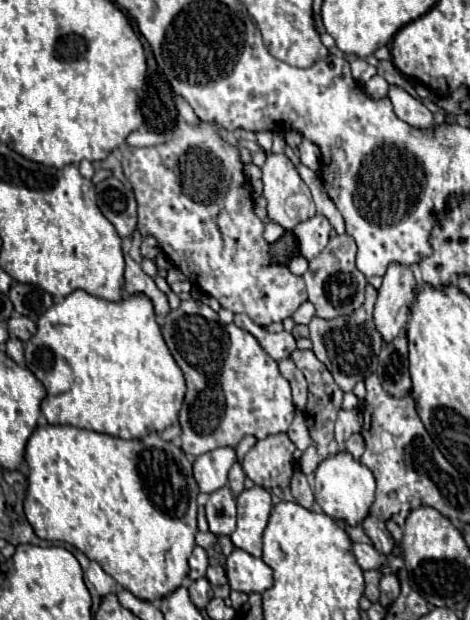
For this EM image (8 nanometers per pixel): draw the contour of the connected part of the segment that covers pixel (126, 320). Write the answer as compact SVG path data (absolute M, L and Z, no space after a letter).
M76 290L62 302L56 302L38 318L38 332L24 344L26 368L44 384L48 396L42 402L42 414L52 426L86 428L116 438L144 438L150 432L162 432L178 420L186 382L170 354L160 326L156 324L152 302L146 296L128 296L122 302L108 302Z

